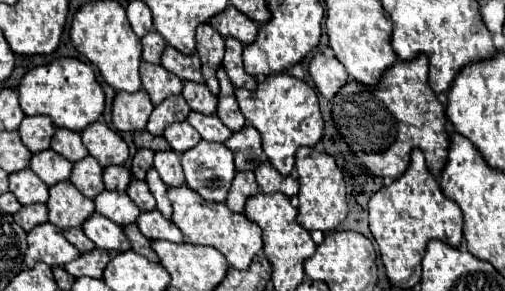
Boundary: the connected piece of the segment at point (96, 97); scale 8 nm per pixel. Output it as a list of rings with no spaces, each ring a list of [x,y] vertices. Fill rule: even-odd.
[[[71,57],[57,59],[49,65],[31,69],[19,85],[19,103],[25,115],[47,115],[55,127],[81,133],[85,127],[95,123],[105,109],[105,93],[99,87],[93,69]]]

